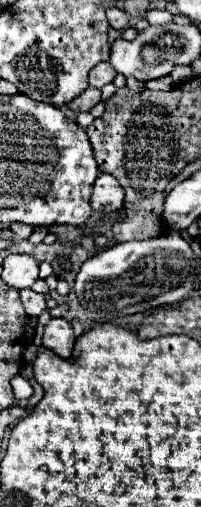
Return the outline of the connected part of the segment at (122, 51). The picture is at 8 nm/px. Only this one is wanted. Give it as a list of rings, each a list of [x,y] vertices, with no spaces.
[[[149,30],[139,34],[135,40],[127,42],[127,40],[115,40],[111,44],[111,56],[109,56],[109,62],[113,64],[113,68],[123,74],[123,76],[133,76],[141,82],[147,82],[147,80],[153,80],[153,78],[163,78],[167,74],[153,74],[153,66],[157,64],[163,64],[163,62],[153,62],[153,64],[147,64],[141,56],[141,50],[145,48],[149,40]]]

